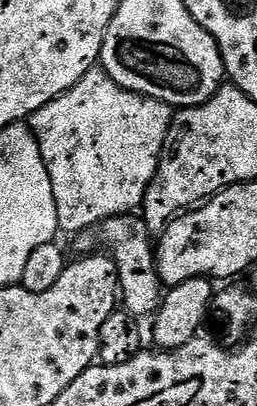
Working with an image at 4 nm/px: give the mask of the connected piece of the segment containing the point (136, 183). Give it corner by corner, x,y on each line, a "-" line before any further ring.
103,68
87,71
66,94
51,100
27,119
43,152
43,164
47,164
47,176
51,176
51,188
55,192
57,225
74,236
100,227
109,218
120,214
133,214
145,199
147,188
157,171
157,160
163,152
165,137
174,111
165,102
125,90

